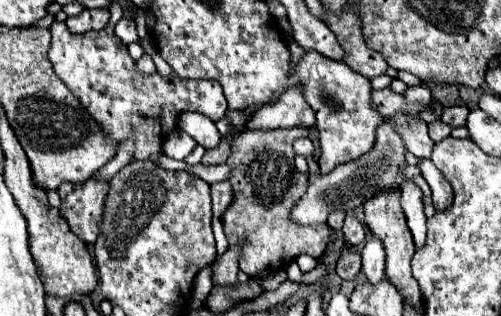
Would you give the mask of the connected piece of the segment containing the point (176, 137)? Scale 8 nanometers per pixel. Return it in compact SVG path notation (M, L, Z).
M175 128L167 134L165 142L163 142L163 152L175 160L183 160L187 158L187 154L193 152L193 148L197 146L197 142L181 128Z

